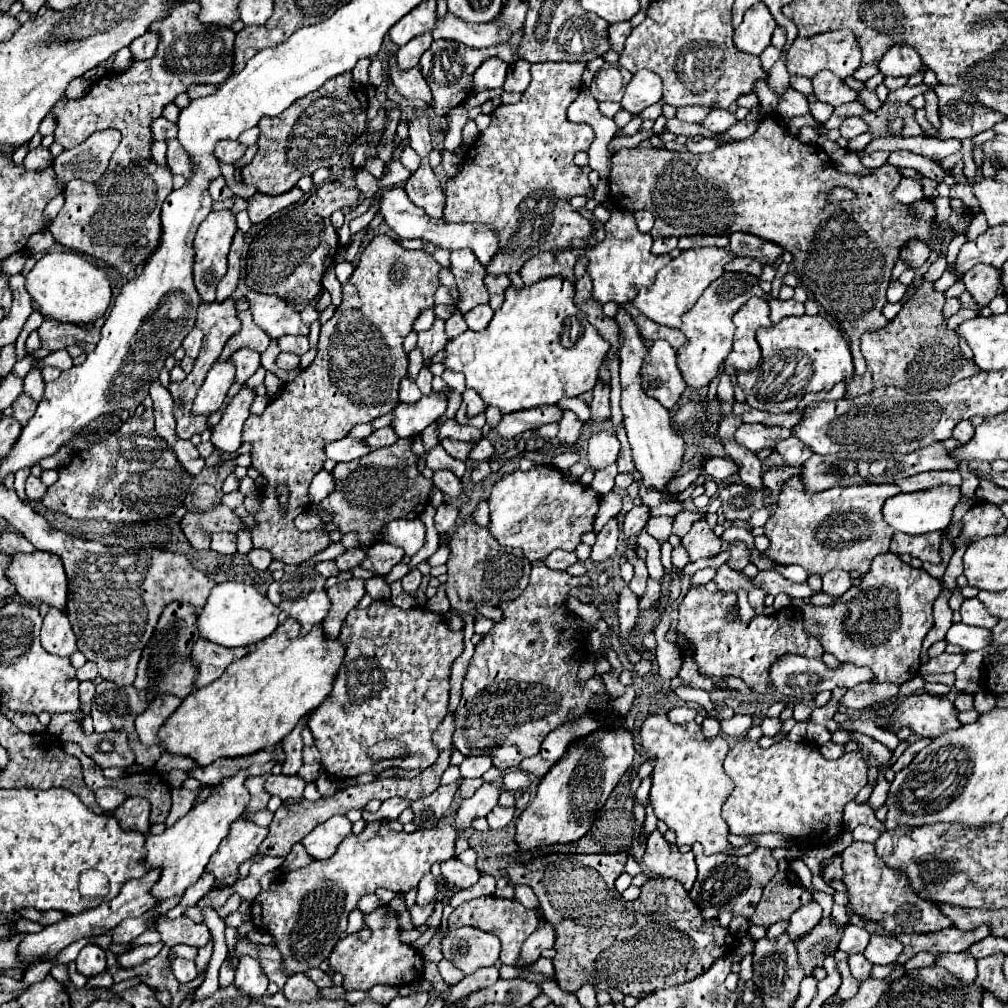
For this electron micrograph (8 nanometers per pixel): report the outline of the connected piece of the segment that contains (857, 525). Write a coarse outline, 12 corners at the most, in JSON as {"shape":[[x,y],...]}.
{"shape":[[794,475],[764,525],[766,555],[810,575],[890,547],[898,485],[806,495]]}

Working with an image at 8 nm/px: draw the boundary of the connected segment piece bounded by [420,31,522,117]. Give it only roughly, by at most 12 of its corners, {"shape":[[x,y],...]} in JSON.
{"shape":[[522,31],[508,43],[472,49],[434,41],[420,59],[432,91],[426,107],[444,117],[472,93],[490,57],[518,61]]}

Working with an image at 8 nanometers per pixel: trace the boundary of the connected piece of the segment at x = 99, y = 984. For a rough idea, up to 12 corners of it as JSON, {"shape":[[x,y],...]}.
{"shape":[[102,972],[90,978],[86,989],[108,988],[113,984],[112,977]]}

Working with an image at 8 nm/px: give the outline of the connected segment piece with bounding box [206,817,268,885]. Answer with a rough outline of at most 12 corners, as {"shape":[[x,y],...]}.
{"shape":[[242,817],[212,855],[216,885],[234,885],[268,827]]}

